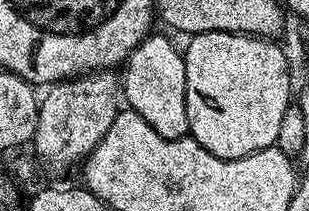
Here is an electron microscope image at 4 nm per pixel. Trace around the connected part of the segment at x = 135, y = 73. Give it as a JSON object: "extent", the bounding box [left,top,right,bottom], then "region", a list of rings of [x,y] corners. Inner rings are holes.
{"extent":[123,32,189,140],"region":[[[158,32],[150,33],[129,54],[124,63],[123,98],[128,109],[139,112],[159,136],[167,140],[184,138],[189,134],[189,117],[187,116],[187,72],[185,55],[169,38]]]}

